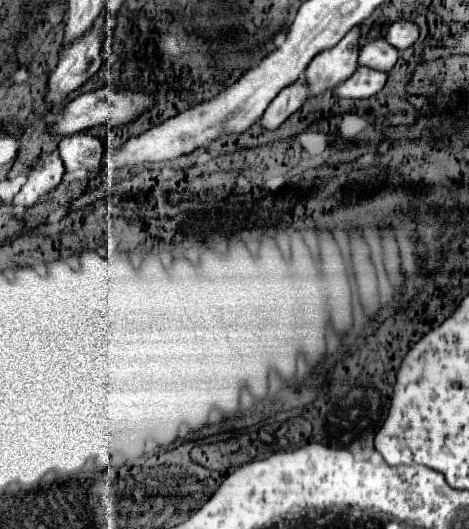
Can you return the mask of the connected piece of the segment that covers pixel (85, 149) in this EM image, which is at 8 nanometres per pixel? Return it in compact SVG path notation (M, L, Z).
M73 133L73 135L65 135L59 141L59 155L65 163L67 171L75 171L75 169L87 169L91 177L101 173L99 167L99 159L103 159L103 143L99 141L99 137L87 135L87 133Z

